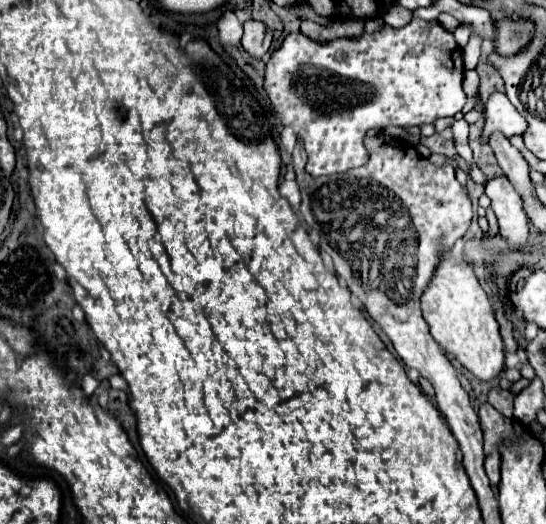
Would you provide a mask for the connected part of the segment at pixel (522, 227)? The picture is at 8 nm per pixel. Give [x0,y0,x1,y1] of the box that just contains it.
[486,175,528,247]

